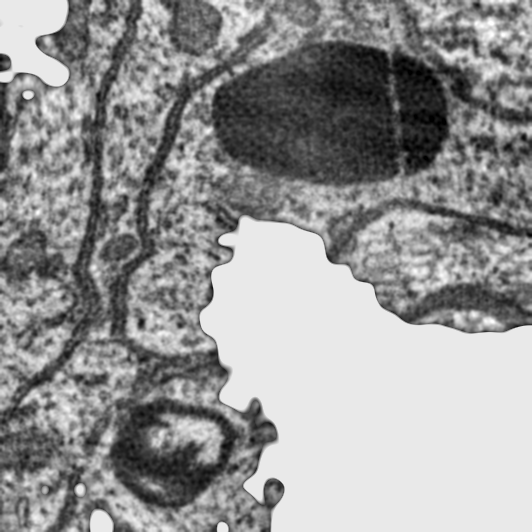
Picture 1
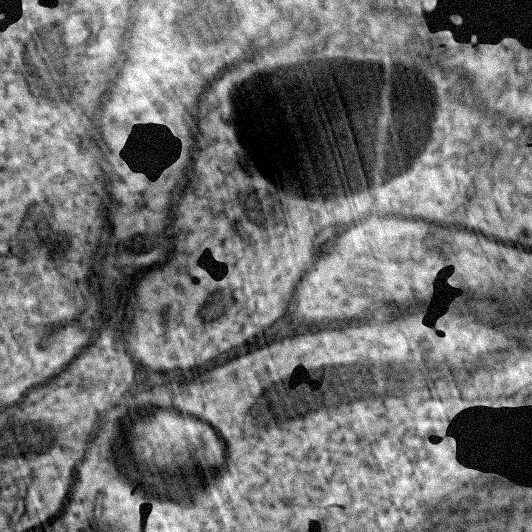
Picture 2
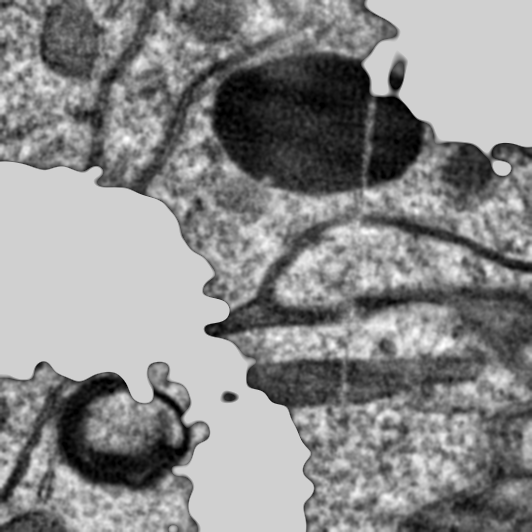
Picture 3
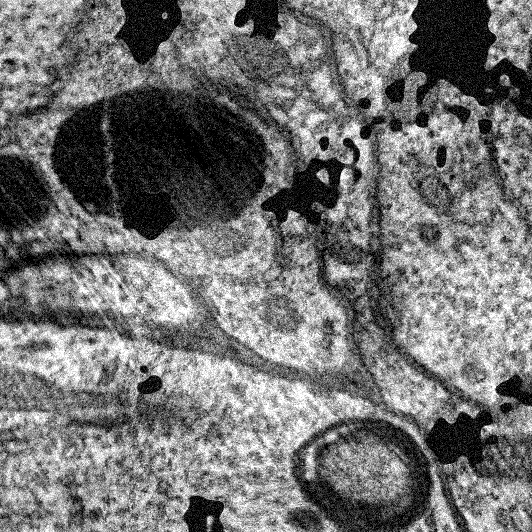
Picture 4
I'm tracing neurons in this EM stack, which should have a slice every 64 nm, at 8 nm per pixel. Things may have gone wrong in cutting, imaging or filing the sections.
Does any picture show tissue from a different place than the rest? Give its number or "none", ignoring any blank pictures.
none

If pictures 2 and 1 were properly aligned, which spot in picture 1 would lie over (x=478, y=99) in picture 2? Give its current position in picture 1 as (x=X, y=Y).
(x=488, y=96)

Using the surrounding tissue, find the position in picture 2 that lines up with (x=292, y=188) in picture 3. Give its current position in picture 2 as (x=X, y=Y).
(x=314, y=198)

